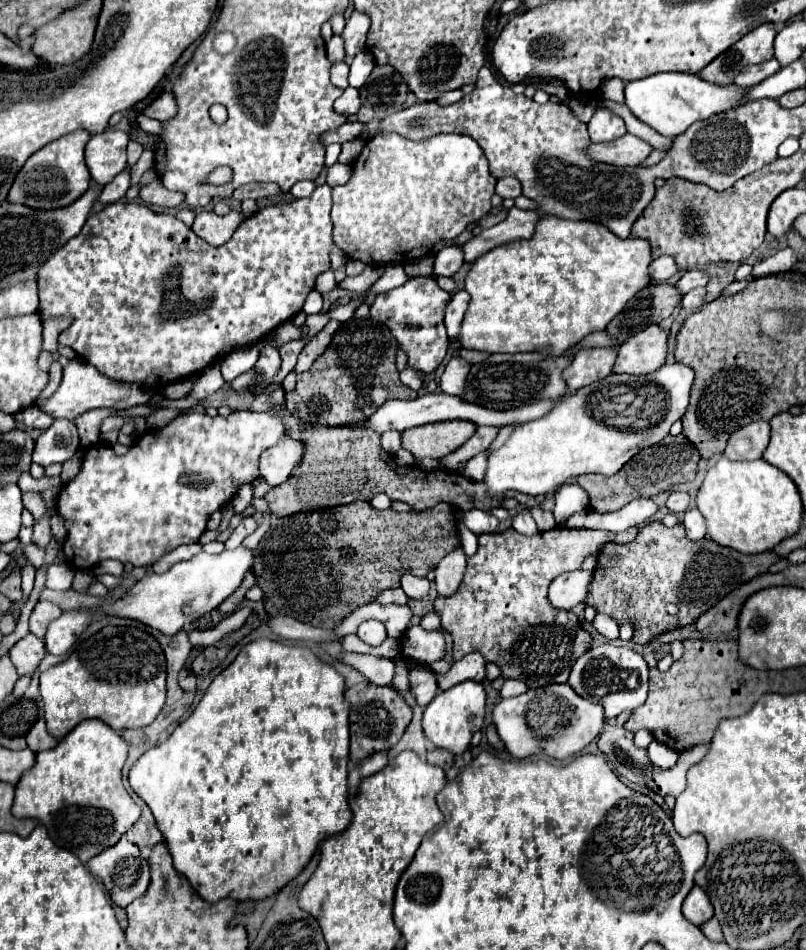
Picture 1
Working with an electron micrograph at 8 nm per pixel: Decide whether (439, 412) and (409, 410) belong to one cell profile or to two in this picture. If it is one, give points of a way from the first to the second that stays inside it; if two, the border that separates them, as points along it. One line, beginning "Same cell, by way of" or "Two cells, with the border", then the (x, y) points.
Same cell, by way of (424, 414)

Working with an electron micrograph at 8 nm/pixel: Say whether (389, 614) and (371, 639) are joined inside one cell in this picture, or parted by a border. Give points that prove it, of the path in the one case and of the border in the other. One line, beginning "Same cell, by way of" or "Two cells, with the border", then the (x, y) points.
Two cells, with the border (356, 634), (358, 625), (360, 625), (362, 621), (368, 619), (375, 619), (384, 623), (387, 629), (387, 636)

